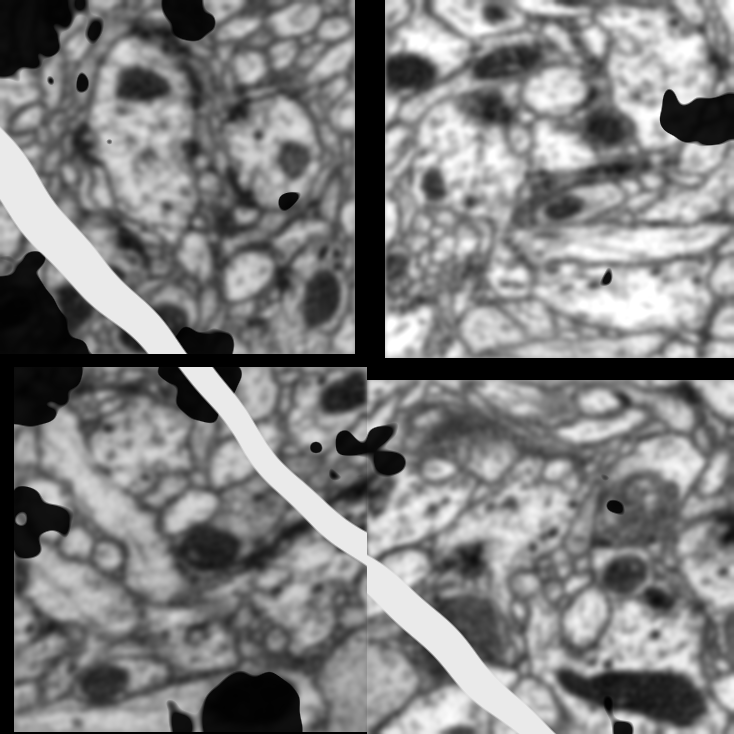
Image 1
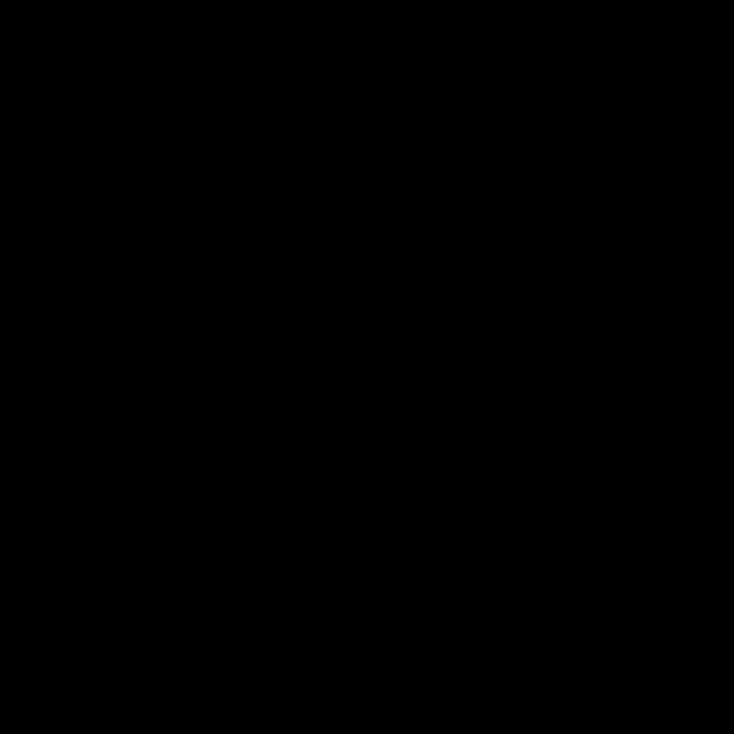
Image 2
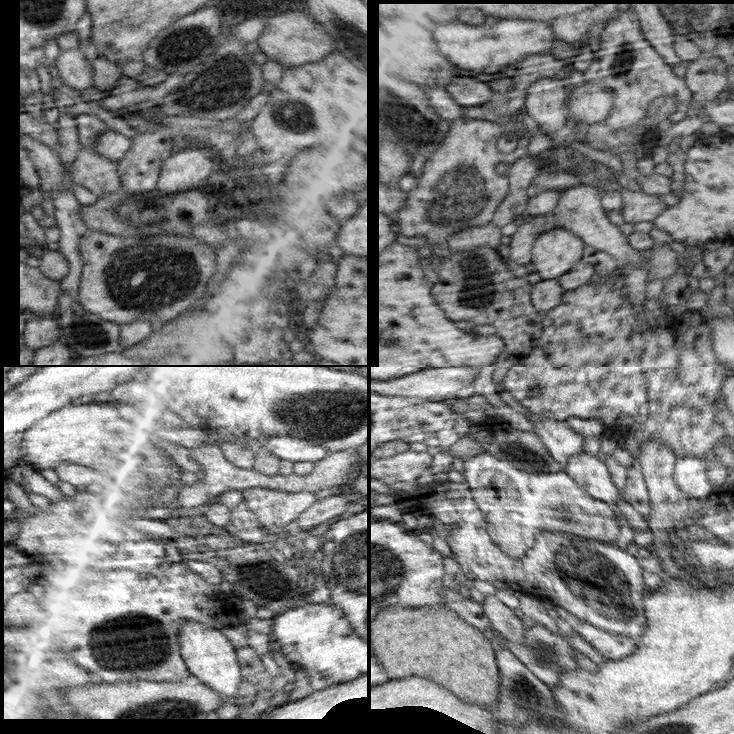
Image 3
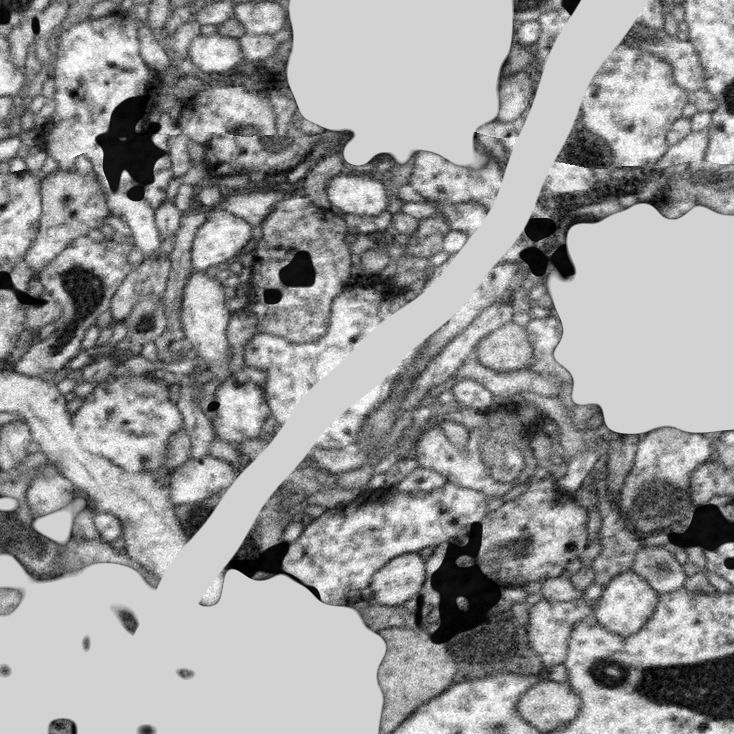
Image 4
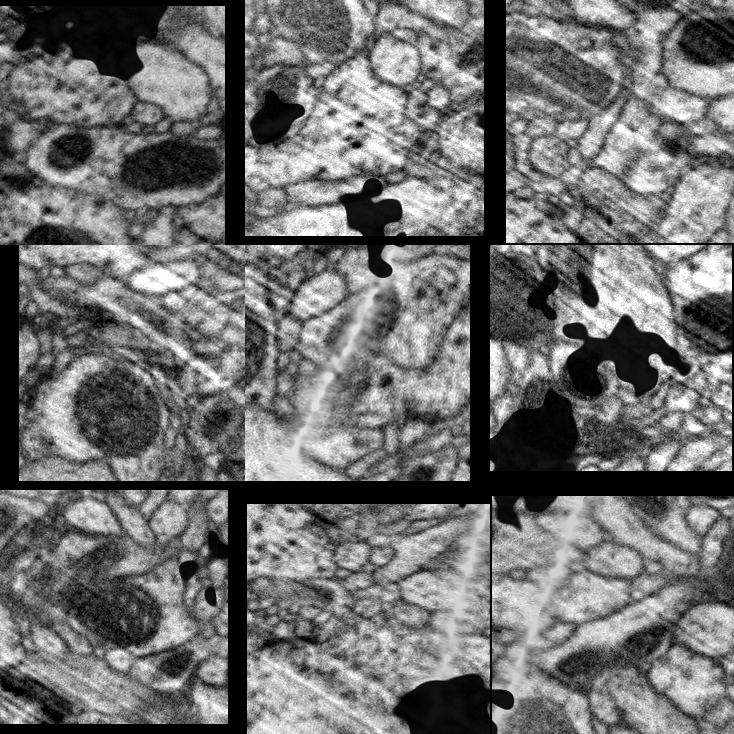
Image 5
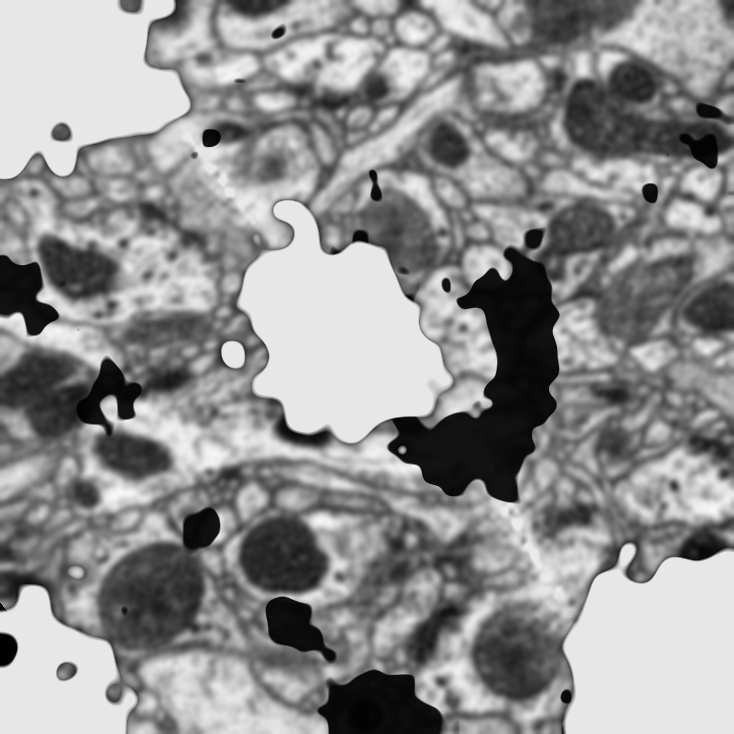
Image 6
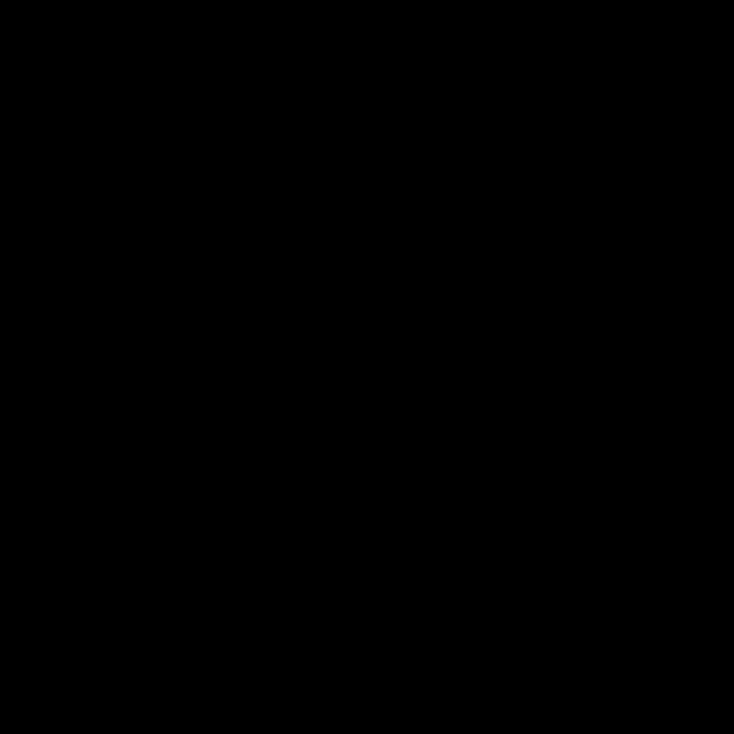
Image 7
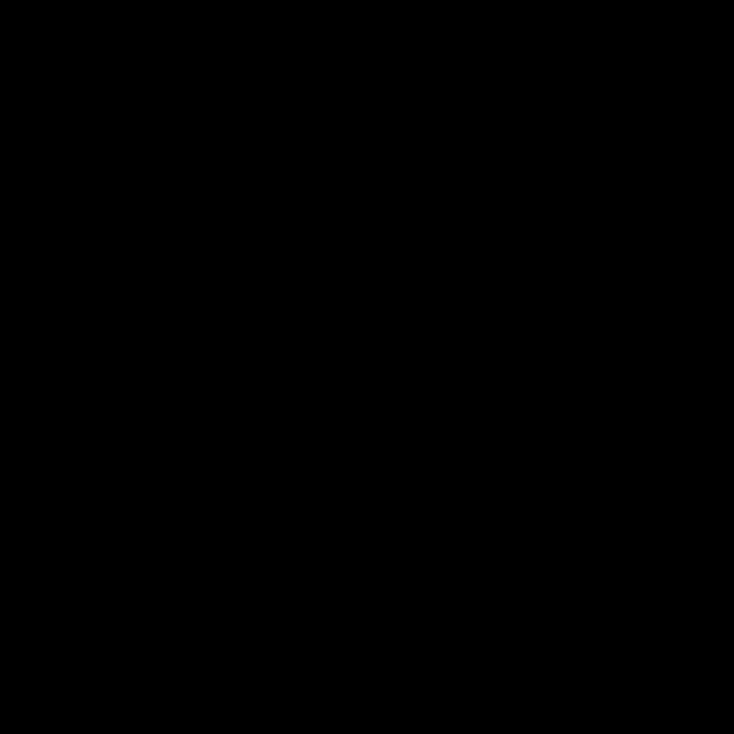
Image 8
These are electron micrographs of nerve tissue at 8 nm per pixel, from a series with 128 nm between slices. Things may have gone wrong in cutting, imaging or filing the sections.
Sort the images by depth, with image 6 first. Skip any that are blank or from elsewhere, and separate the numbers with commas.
6, 5, 3, 1, 4

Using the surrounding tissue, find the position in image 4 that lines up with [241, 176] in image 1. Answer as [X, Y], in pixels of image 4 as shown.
[215, 156]

